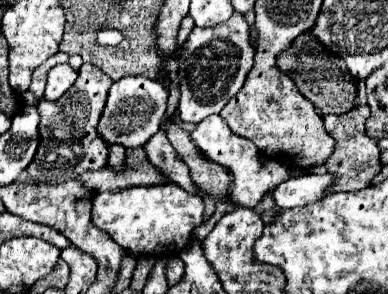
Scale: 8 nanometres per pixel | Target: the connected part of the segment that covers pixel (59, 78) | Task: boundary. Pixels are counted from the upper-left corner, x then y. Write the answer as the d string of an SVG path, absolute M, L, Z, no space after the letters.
M58 64L48 72L48 84L44 92L44 100L58 100L74 82L76 82L76 72L72 70L70 64Z

